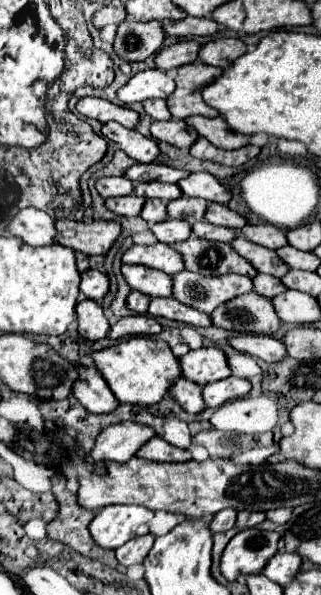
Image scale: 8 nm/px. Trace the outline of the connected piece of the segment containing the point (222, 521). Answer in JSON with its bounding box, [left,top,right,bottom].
[210,510,238,532]

